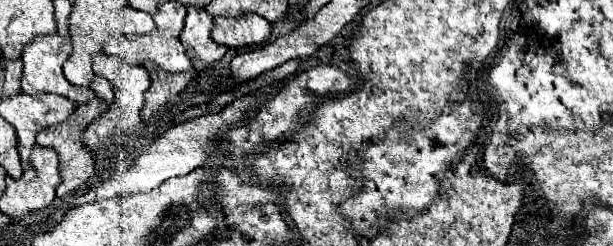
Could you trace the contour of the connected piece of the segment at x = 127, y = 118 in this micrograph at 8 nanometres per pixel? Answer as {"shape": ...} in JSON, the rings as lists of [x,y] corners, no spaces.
{"shape":[[[105,52],[91,54],[91,60],[93,60],[93,72],[105,76],[113,84],[113,90],[115,90],[115,102],[111,104],[111,108],[103,116],[99,116],[99,120],[91,122],[91,126],[87,126],[87,130],[83,132],[83,142],[91,148],[93,154],[97,154],[99,152],[97,148],[103,148],[105,138],[111,136],[117,128],[127,134],[133,134],[139,130],[139,126],[141,126],[139,112],[145,102],[143,94],[149,88],[149,72],[143,66],[131,66],[131,64],[123,62],[119,56],[111,56]]]}

